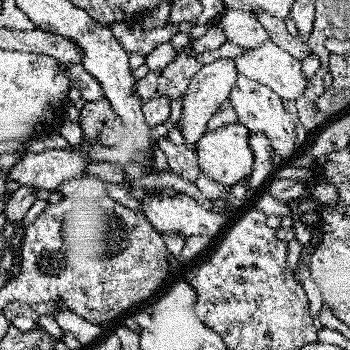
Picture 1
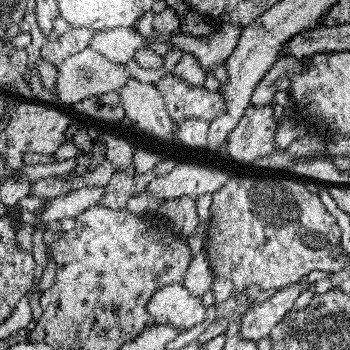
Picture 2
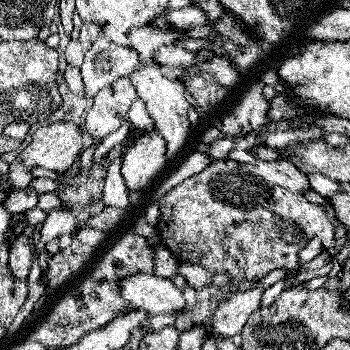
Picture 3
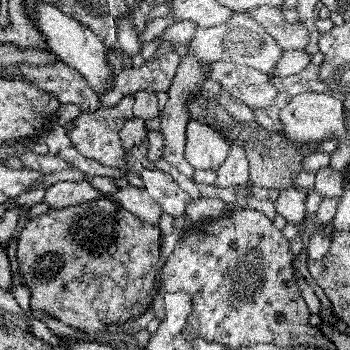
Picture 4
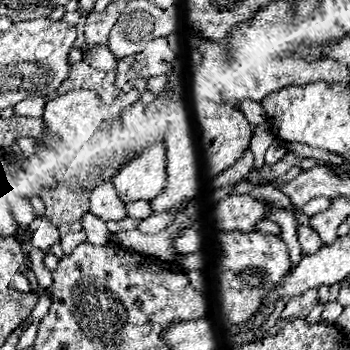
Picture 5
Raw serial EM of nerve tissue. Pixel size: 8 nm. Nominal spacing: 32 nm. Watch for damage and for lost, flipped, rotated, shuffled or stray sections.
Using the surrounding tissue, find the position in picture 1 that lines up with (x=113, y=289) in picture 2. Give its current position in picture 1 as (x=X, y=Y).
(x=227, y=280)

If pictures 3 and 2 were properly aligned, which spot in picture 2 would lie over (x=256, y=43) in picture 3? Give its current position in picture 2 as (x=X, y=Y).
(x=219, y=33)

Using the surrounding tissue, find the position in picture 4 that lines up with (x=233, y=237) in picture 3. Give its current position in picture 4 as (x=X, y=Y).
(x=98, y=291)

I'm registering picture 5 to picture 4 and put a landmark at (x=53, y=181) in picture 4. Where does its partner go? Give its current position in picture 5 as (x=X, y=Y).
(x=253, y=194)

